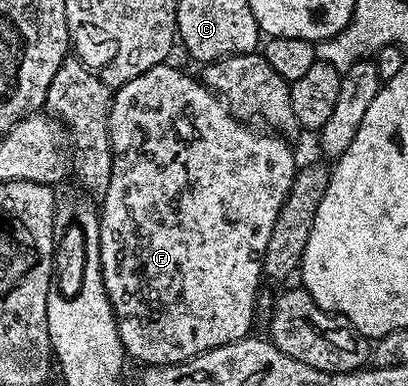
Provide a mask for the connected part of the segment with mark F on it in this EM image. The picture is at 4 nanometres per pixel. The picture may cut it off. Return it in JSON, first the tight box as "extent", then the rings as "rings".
{"extent":[100,62,296,367],"rings":[[[169,62],[156,65],[152,69],[148,69],[148,73],[140,73],[140,77],[132,77],[132,81],[128,81],[123,87],[117,88],[113,92],[112,102],[110,104],[110,148],[112,149],[112,173],[108,181],[108,189],[105,195],[100,199],[100,263],[102,265],[102,280],[104,287],[110,298],[110,304],[114,310],[114,316],[118,318],[118,332],[120,333],[120,341],[122,347],[126,350],[127,356],[131,360],[139,359],[142,365],[153,365],[156,367],[165,367],[167,363],[185,363],[186,360],[194,355],[199,355],[205,351],[216,349],[220,345],[228,345],[237,339],[245,339],[251,334],[250,326],[254,323],[254,302],[258,299],[258,282],[263,282],[262,274],[262,257],[266,253],[268,245],[268,237],[272,237],[272,229],[276,225],[276,217],[280,217],[280,209],[284,205],[284,201],[288,197],[288,193],[292,189],[292,181],[296,174],[296,162],[294,163],[294,151],[289,147],[285,138],[279,137],[274,133],[266,133],[270,135],[257,135],[243,120],[238,119],[230,108],[206,86],[205,83],[194,79],[190,75],[185,75],[178,67],[170,67]]]}

